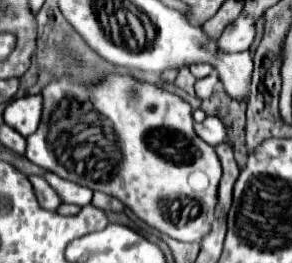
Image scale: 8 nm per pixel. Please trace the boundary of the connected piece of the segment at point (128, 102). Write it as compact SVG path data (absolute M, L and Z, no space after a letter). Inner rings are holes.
M109 75L103 83L95 85L95 87L85 87L73 79L67 79L67 77L61 77L61 79L53 79L45 89L43 89L43 99L45 99L45 109L43 109L43 119L39 123L39 129L27 137L27 151L25 151L25 157L47 169L47 171L55 171L59 177L67 179L67 181L73 181L73 183L81 183L85 187L91 187L93 191L107 191L109 195L115 195L117 199L125 201L125 205L139 217L143 219L147 225L159 229L161 233L177 239L177 241L187 241L187 243L201 243L205 239L205 235L209 233L213 221L215 221L215 209L217 209L217 187L219 187L219 181L221 181L221 161L215 153L215 147L211 147L209 143L205 143L193 129L193 115L191 115L191 107L189 103L185 103L181 97L173 95L173 93L167 93L155 85L149 85L149 83L139 83L135 81L133 77L123 77L123 75ZM91 111L95 111L99 115L99 125L95 125L91 121ZM91 127L99 127L99 129L111 129L111 135L101 135L101 137L91 137Z

